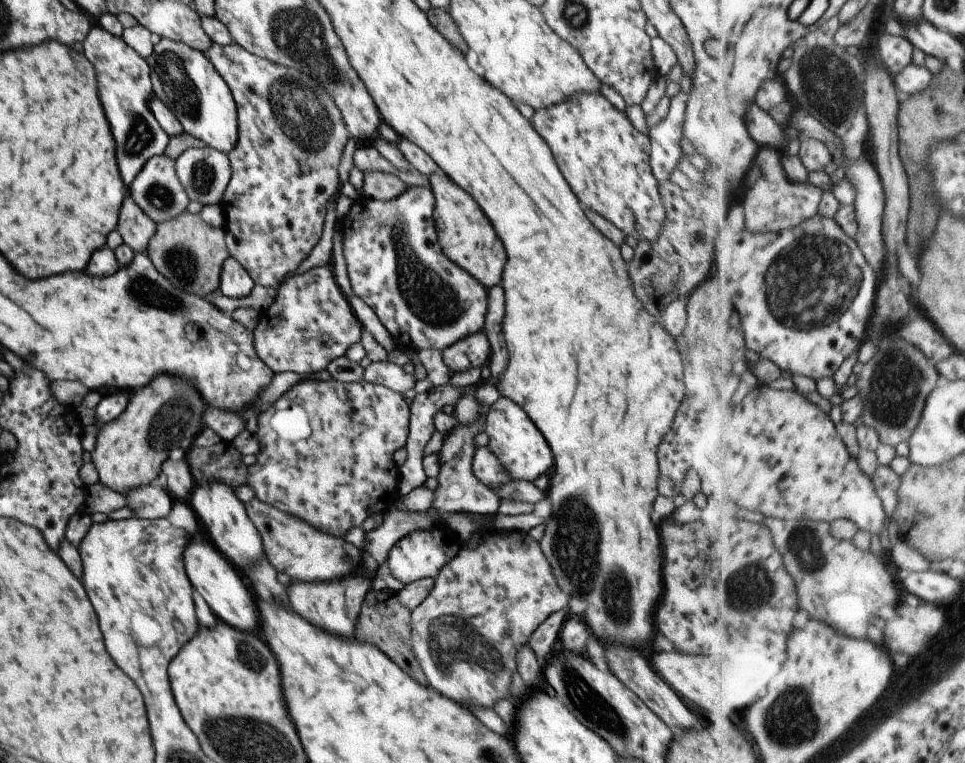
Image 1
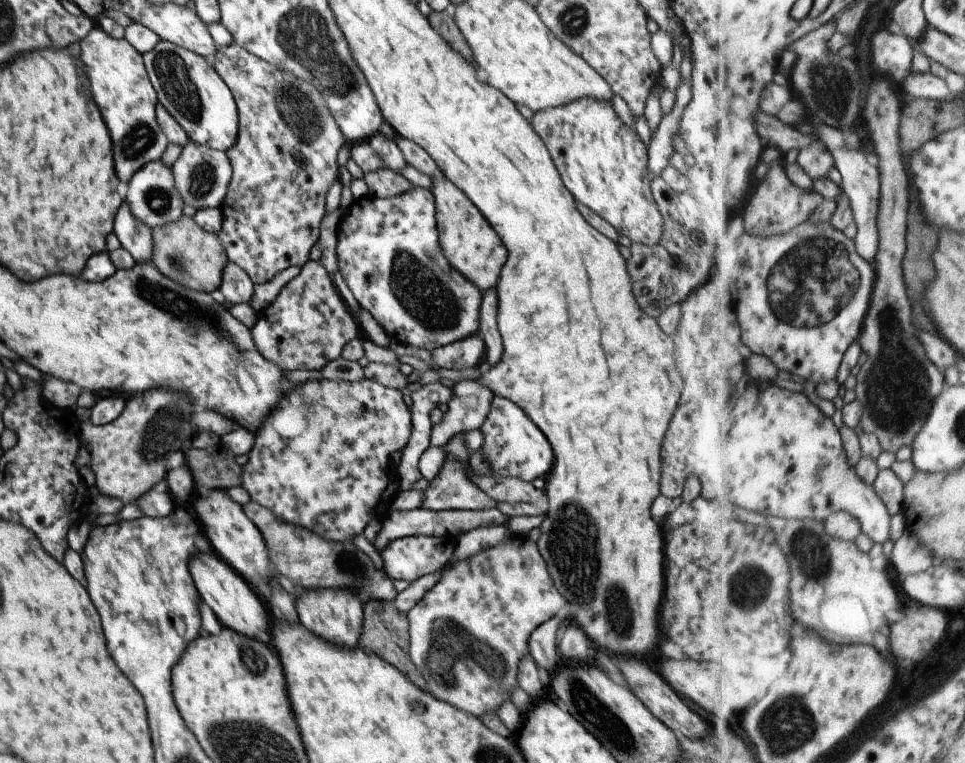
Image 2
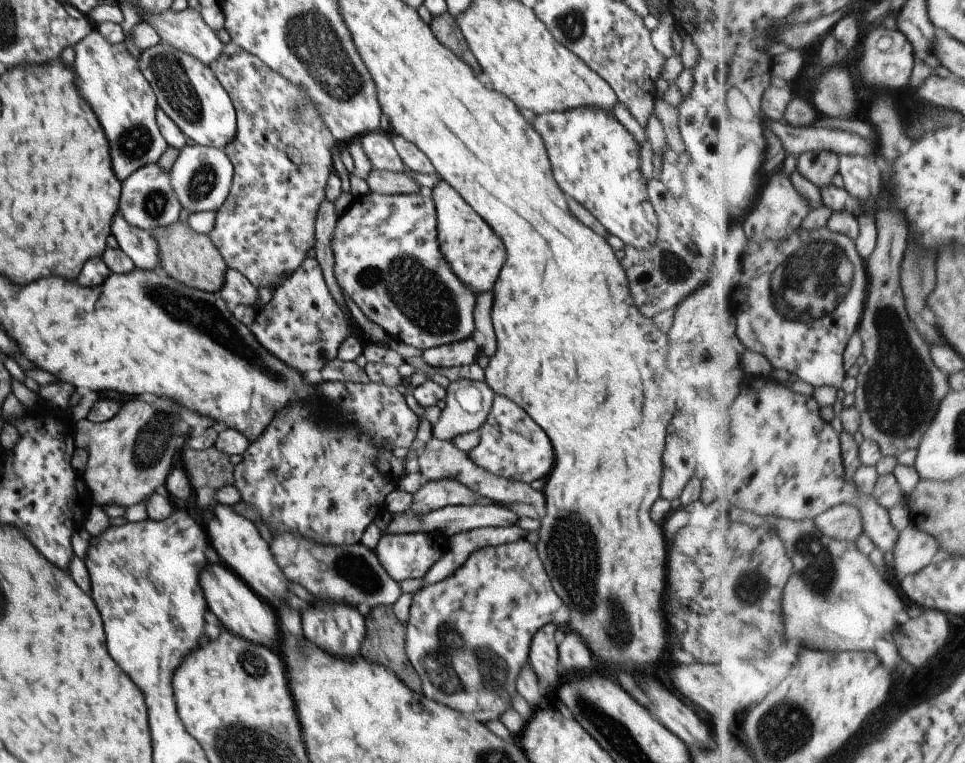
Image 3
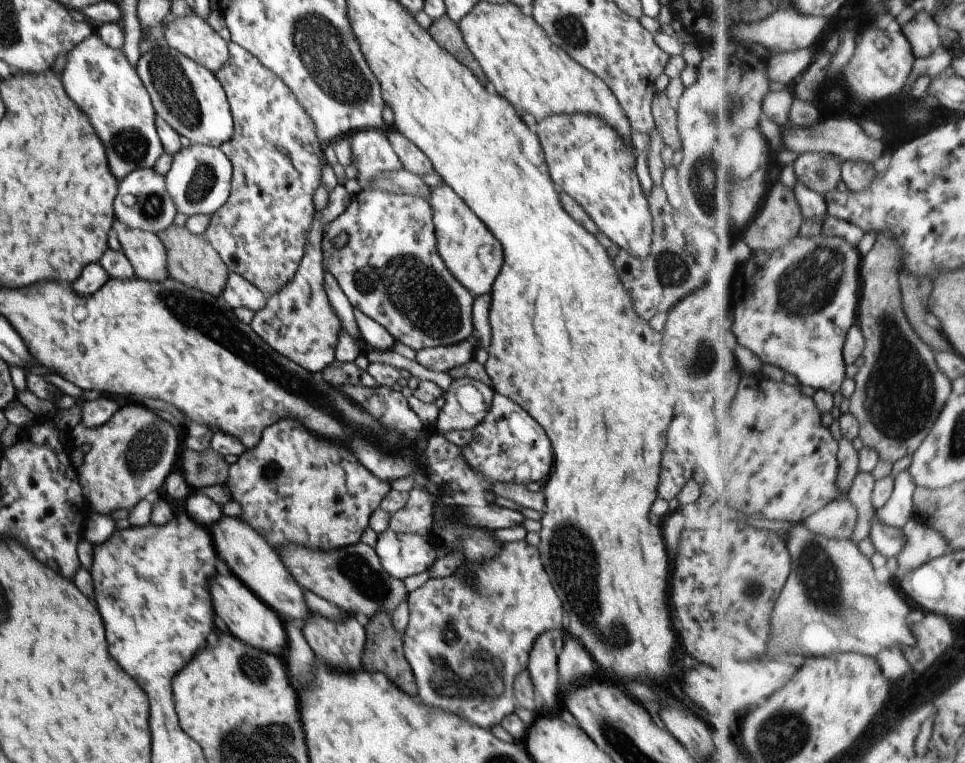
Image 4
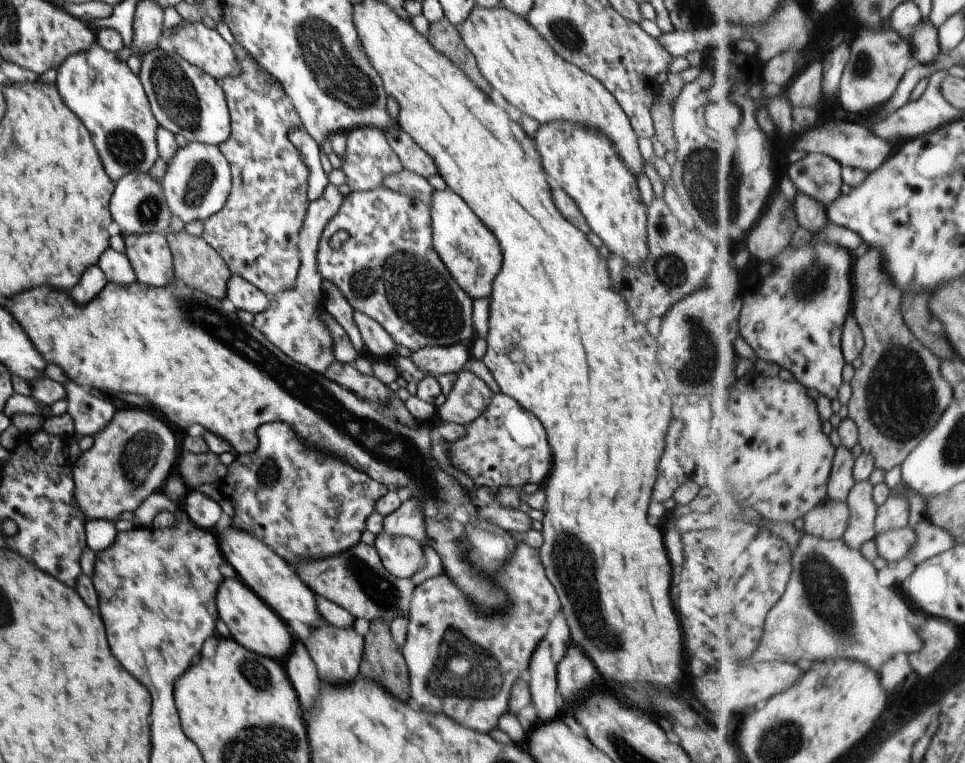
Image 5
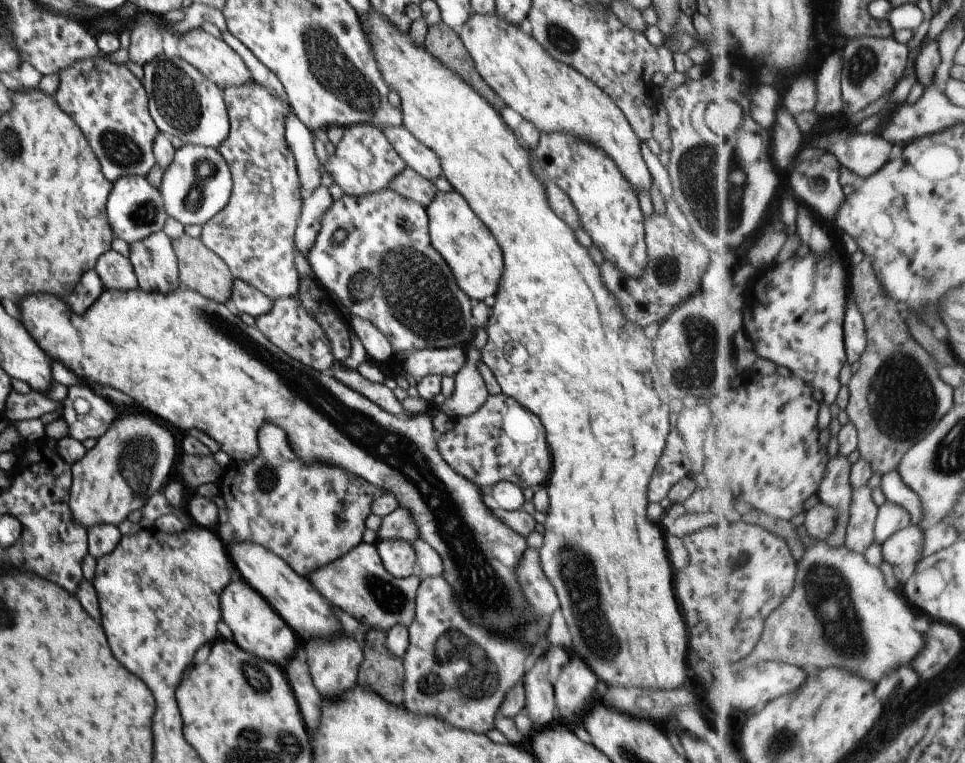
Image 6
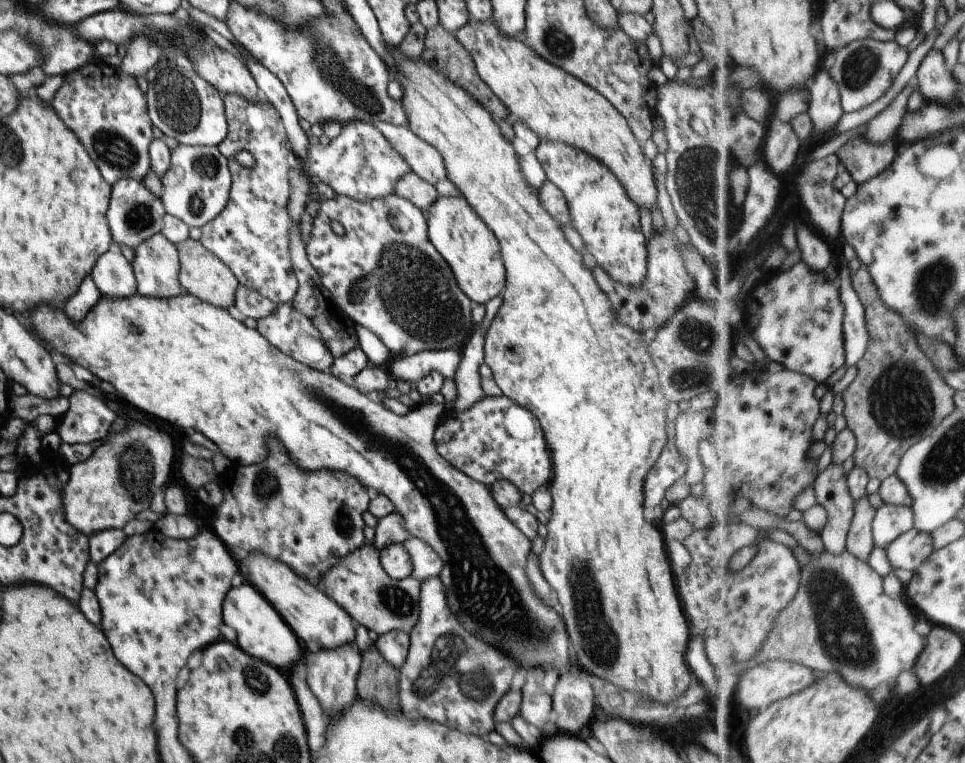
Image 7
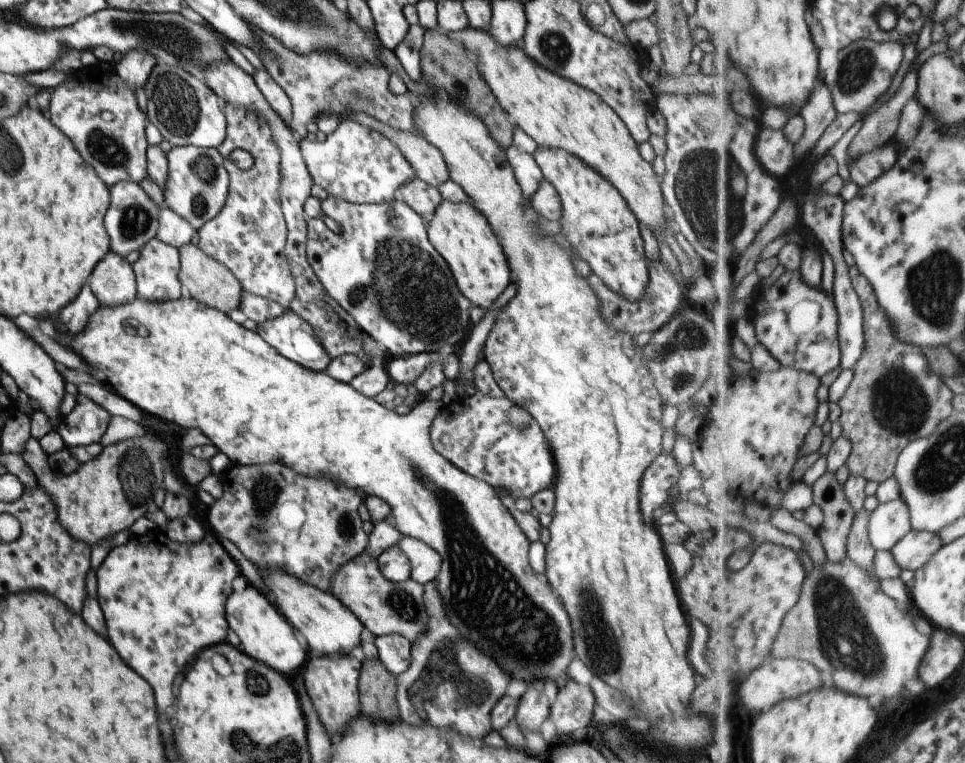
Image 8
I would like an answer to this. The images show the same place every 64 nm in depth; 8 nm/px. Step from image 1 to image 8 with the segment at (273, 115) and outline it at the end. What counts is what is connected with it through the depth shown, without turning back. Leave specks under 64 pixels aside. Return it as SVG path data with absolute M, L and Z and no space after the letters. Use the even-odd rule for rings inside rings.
M225 102L222 105L225 116L225 138L221 144L216 146L219 156L223 158L223 168L229 176L227 198L223 203L223 208L217 212L217 216L211 218L196 230L199 248L207 256L221 262L227 267L227 270L237 278L242 290L261 296L280 304L284 309L288 308L293 296L295 296L294 278L289 272L287 260L285 258L285 237L286 224L281 214L279 206L279 150L271 138L271 132L267 128L267 122L263 120L263 114L255 114L251 110L245 110L245 106L237 108ZM235 148L245 150L253 158L253 165L248 170L241 170L229 162L227 155Z

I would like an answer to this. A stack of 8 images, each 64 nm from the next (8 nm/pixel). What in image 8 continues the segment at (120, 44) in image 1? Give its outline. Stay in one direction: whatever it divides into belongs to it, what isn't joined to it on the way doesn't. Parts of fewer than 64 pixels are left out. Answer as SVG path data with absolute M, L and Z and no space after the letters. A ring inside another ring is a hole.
M95 64L67 73L65 80L53 88L47 112L49 112L49 122L63 136L71 140L77 154L83 158L85 164L93 168L93 172L105 186L110 187L123 181L139 184L147 176L146 148L148 145L144 135L147 116L138 107L135 92L123 84L123 80L117 76L115 70L103 70Z

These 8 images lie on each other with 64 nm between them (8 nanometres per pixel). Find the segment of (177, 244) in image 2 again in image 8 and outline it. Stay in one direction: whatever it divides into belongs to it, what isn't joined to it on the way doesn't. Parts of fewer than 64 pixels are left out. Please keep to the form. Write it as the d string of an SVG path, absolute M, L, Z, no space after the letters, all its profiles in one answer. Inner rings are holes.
M190 242L178 247L179 264L176 277L181 286L187 288L187 294L196 302L201 302L209 308L219 310L227 315L232 310L239 309L239 296L241 296L241 285L237 278L227 270L227 267L217 260L207 256L198 245Z

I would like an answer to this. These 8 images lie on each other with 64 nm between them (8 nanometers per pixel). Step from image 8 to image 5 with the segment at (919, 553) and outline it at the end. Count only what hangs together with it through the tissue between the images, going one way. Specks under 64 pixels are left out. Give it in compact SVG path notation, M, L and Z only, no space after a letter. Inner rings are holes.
M913 527L889 530L883 534L876 534L878 553L889 562L895 562L907 558L911 548L917 542L917 534Z

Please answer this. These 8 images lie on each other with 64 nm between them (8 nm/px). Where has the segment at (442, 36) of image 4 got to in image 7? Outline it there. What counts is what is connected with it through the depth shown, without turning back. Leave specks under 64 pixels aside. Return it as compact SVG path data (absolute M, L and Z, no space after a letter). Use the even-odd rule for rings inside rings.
M439 24L426 29L424 32L424 47L421 51L420 58L433 72L437 72L437 74L445 76L447 80L451 80L455 86L459 86L463 92L467 92L475 102L479 102L485 110L489 110L489 114L491 114L493 122L497 124L501 136L503 136L507 142L513 140L513 129L505 122L505 118L507 118L508 114L506 108L481 80L481 77L477 74L472 58L465 48L461 46L461 43L455 38L453 33L447 32L447 30Z

